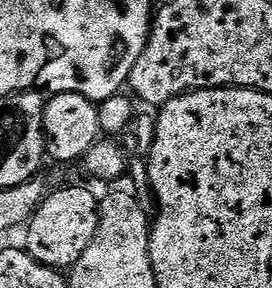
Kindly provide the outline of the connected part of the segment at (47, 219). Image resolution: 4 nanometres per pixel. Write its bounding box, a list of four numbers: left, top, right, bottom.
[25,189,100,271]

